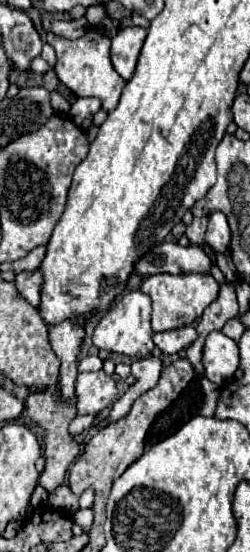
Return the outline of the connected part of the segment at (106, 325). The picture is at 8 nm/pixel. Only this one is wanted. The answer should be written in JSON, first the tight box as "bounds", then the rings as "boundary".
{"bounds":[93,292,155,358],"boundary":[[[125,292],[111,308],[109,312],[103,314],[99,320],[95,334],[93,334],[93,344],[99,350],[105,352],[117,352],[117,354],[127,354],[131,358],[145,358],[151,356],[155,344],[151,340],[151,300],[143,292]]]}

